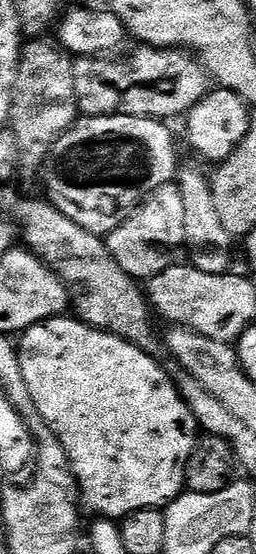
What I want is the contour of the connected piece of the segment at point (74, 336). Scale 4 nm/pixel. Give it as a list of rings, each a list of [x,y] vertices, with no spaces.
[[[59,316],[50,318],[46,322],[37,322],[32,328],[22,331],[20,341],[16,346],[20,372],[24,376],[24,384],[28,388],[28,396],[32,396],[32,404],[36,414],[46,421],[46,426],[58,437],[66,458],[70,461],[70,470],[78,481],[78,490],[82,493],[80,502],[83,507],[91,510],[92,515],[99,519],[121,520],[129,514],[135,514],[141,510],[157,510],[165,508],[183,493],[186,485],[186,465],[192,456],[200,437],[200,427],[188,404],[183,400],[178,391],[175,379],[169,378],[162,371],[162,366],[157,357],[145,354],[139,346],[133,346],[131,342],[125,342],[114,334],[108,334],[104,330],[97,330],[94,326],[88,326],[85,322],[78,321],[74,316]]]

